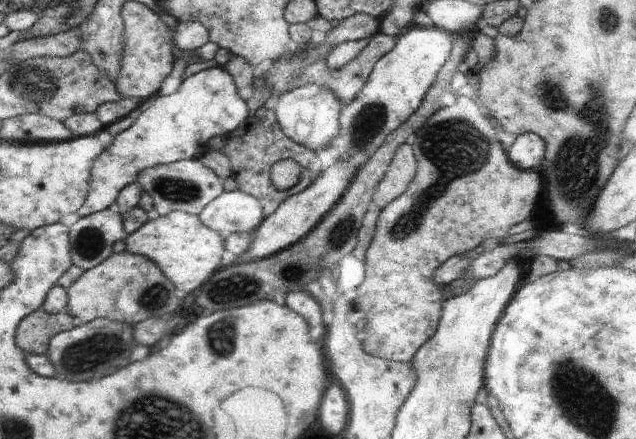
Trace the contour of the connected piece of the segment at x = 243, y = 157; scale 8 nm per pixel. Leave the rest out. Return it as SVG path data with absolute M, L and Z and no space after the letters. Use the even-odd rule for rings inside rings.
M270 105L255 110L255 114L247 117L235 131L228 133L225 137L225 146L220 151L229 158L232 176L235 178L239 190L259 200L265 216L275 212L281 202L289 196L303 192L313 182L313 178L317 178L321 174L321 160L317 154L285 136L281 126L277 124L275 112ZM287 158L291 158L299 164L301 178L289 190L277 190L271 182L270 170L276 162Z

